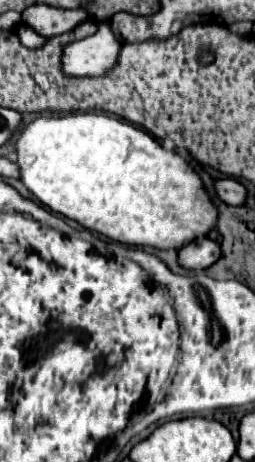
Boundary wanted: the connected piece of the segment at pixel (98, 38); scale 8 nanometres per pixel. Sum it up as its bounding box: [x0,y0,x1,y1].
[62,21,122,77]

